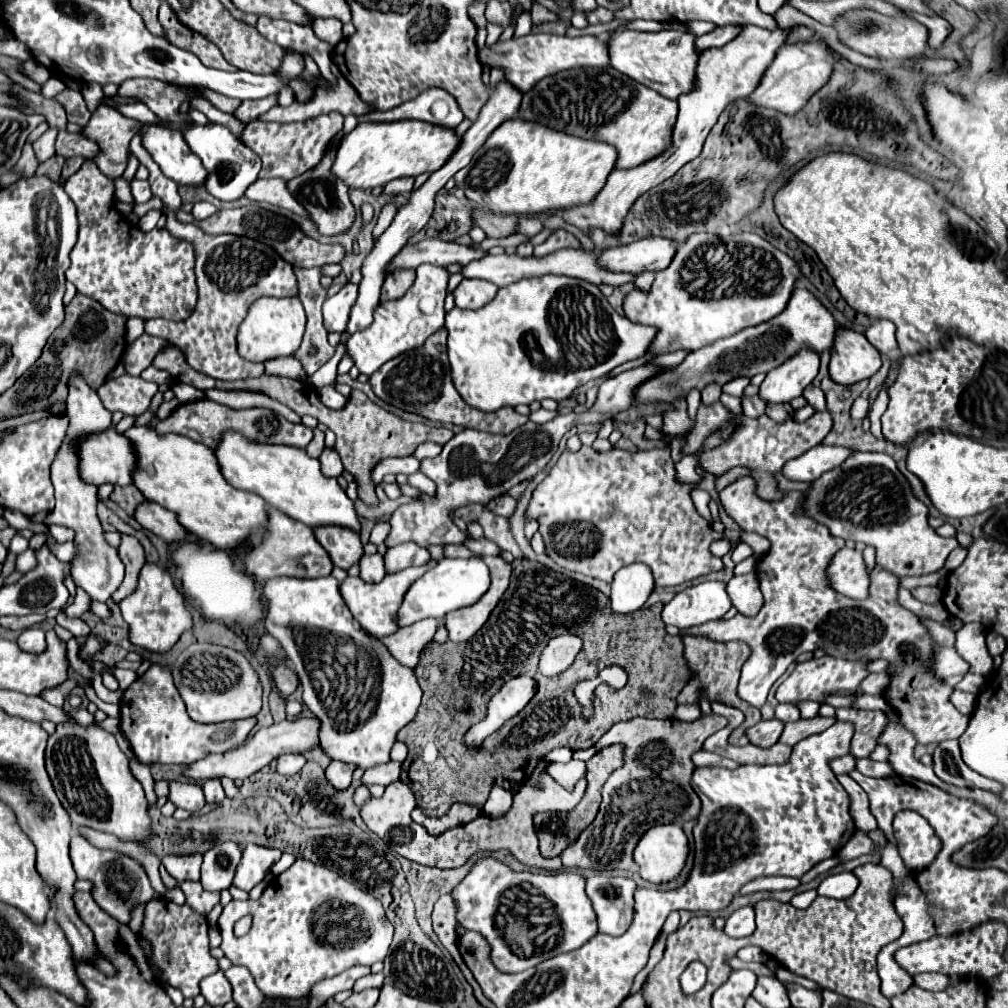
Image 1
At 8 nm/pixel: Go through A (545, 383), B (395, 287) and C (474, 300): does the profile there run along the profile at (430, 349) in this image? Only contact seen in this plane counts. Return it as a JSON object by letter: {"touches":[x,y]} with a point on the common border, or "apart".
{"A":{"touches":[462,397]},"B":"apart","C":"apart"}

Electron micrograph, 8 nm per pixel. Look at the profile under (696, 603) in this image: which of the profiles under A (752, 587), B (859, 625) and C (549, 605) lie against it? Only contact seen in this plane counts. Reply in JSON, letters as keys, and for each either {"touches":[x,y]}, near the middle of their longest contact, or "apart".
{"A":{"touches":[728,594]},"B":{"touches":[701,624]},"C":{"touches":[661,616]}}

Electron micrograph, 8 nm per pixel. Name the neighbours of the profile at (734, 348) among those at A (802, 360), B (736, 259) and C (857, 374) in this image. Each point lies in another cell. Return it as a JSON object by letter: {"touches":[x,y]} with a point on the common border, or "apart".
{"A":{"touches":[794,355]},"B":{"touches":[748,327]},"C":{"touches":[834,337]}}

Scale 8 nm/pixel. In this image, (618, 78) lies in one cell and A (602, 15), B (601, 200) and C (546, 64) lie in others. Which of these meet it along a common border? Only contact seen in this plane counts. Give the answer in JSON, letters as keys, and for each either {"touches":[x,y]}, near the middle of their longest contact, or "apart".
{"A":"apart","B":{"touches":[661,152]},"C":{"touches":[564,70]}}

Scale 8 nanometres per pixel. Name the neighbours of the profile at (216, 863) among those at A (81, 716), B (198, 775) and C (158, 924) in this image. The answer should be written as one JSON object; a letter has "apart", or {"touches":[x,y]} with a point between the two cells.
{"A":"apart","B":"apart","C":"apart"}

